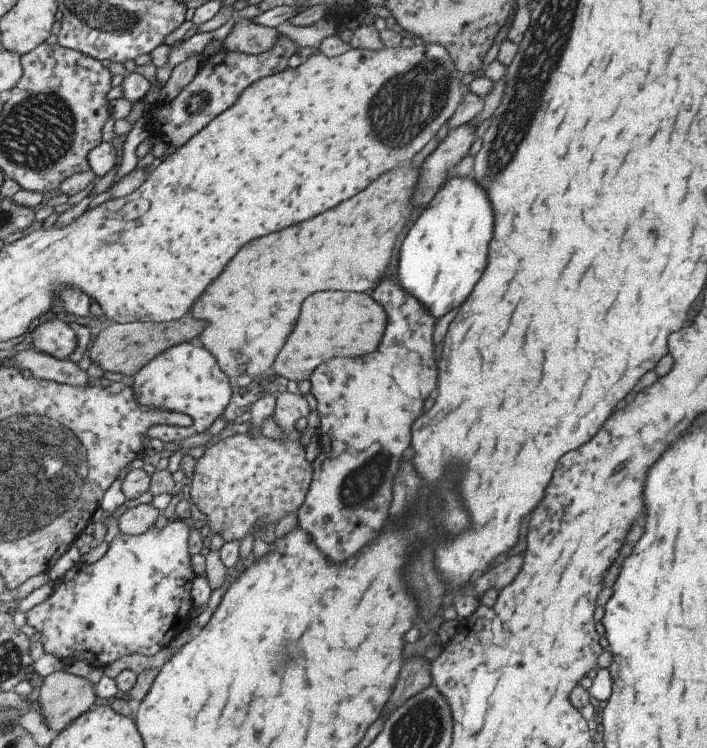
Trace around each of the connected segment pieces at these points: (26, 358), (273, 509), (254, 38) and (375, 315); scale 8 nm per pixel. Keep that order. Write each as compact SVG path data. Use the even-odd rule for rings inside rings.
M19 347L17 353L5 364L18 370L28 370L37 379L46 379L68 386L84 386L87 384L86 371L80 370L78 364L68 359L57 359L35 348Z
M286 391L278 396L275 404L275 422L282 429L281 435L289 434L285 442L274 442L262 435L260 438L252 438L251 436L256 434L247 432L237 433L219 440L216 444L205 446L204 454L196 461L189 494L191 502L196 505L195 508L208 516L208 524L214 533L222 534L225 541L241 540L250 532L252 524L258 518L266 516L259 530L266 530L270 534L278 520L288 512L300 508L312 482L313 465L306 461L306 451L298 444L302 433L297 431L295 422L309 414L308 401L303 394Z
M236 19L223 40L223 48L246 54L262 54L278 42L279 36L275 28L258 24L252 19Z
M316 292L306 298L298 326L271 368L277 375L292 382L304 382L310 378L318 362L322 360L326 362L326 358L332 354L359 357L365 355L362 352L370 353L376 350L381 343L386 323L386 314L382 306L376 304L368 294L344 292L342 296L342 292ZM342 300L344 300L344 330L342 330Z

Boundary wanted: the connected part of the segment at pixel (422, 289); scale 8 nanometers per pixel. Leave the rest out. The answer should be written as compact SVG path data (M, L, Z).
M452 174L418 216L418 220L412 224L408 236L400 246L398 278L402 288L408 290L408 295L418 299L433 317L440 318L450 310L458 308L460 304L466 302L466 298L470 296L472 288L476 286L476 282L480 280L486 268L488 262L486 256L488 256L488 244L492 240L492 232L494 232L494 212L490 198L486 196L486 192L482 192L482 186L472 178L472 174L468 177Z

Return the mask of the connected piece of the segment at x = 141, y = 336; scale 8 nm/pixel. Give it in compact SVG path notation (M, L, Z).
M184 316L180 320L161 323L136 321L133 323L110 322L91 342L88 352L92 364L98 364L104 372L123 374L124 380L130 380L143 366L155 356L180 342L197 341L199 334L208 326L206 321Z

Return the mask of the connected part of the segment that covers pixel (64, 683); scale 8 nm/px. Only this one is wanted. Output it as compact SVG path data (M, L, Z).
M65 669L46 676L38 691L44 724L54 732L65 730L78 716L88 712L92 704L99 702L95 686L87 678L67 673Z

